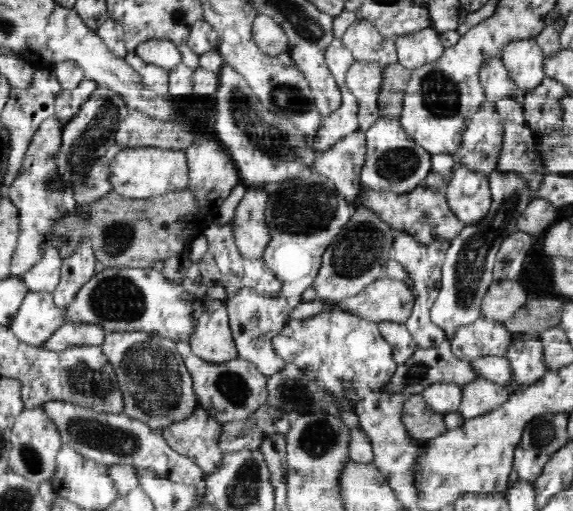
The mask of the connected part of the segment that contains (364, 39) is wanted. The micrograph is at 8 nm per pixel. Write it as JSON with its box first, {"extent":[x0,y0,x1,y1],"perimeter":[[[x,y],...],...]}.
{"extent":[341,21,398,66],"perimeter":[[[368,21],[351,24],[341,38],[354,61],[379,63],[381,66],[398,61],[394,40],[384,38]]]}

